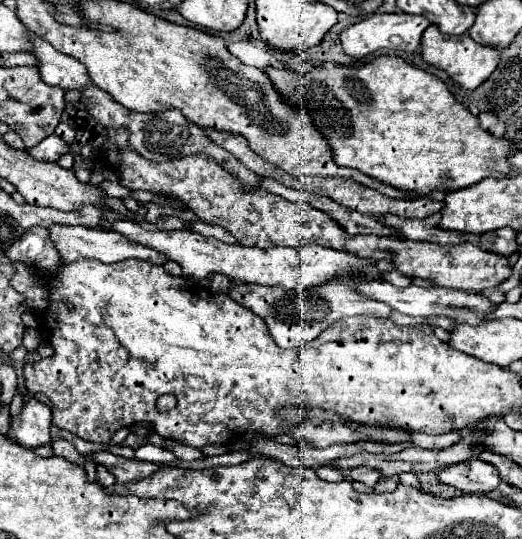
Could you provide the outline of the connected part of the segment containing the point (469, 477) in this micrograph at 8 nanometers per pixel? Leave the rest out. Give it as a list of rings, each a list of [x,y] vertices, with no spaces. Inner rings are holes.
[[[468,459],[440,469],[440,481],[464,493],[490,493],[500,485],[498,469],[482,459]]]

